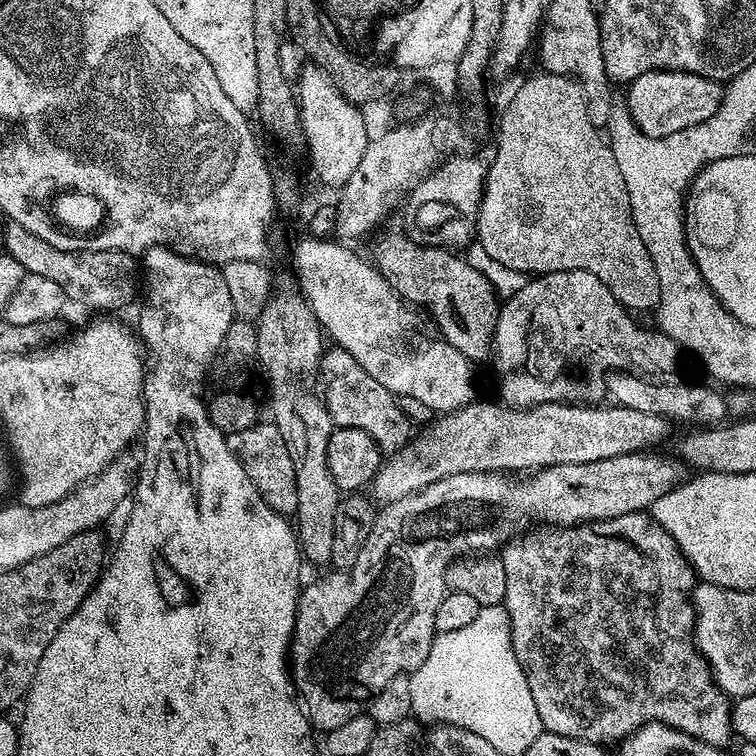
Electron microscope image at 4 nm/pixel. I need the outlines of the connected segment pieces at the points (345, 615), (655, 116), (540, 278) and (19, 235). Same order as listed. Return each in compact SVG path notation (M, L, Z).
M645 450L622 454L618 458L602 458L598 462L586 462L578 466L550 466L549 468L533 471L531 474L525 475L523 479L519 475L502 472L450 474L438 482L430 482L430 486L426 486L417 492L412 492L398 502L387 505L383 509L384 513L381 516L379 513L373 519L372 528L369 530L365 544L360 548L357 561L354 562L350 571L347 574L336 574L340 576L324 576L321 580L314 581L313 584L305 583L300 593L300 599L296 602L296 625L292 631L292 643L290 645L290 671L292 683L296 686L309 724L320 734L327 734L336 727L345 725L346 722L351 720L353 713L351 711L339 712L336 709L336 692L341 692L344 696L352 696L355 692L360 691L375 694L382 686L386 686L386 682L390 682L390 678L408 676L418 666L422 666L422 662L426 662L426 654L430 654L432 640L437 634L434 626L434 614L438 614L438 602L442 602L444 597L446 591L444 575L448 573L448 567L451 564L457 563L461 558L472 558L477 554L492 554L503 549L505 544L517 539L529 527L529 525L527 526L528 520L537 520L540 523L537 525L540 526L575 526L594 520L622 518L622 514L634 514L635 512L651 509L652 504L658 502L658 498L662 498L662 494L666 494L671 488L676 488L683 484L686 479L684 461L672 454L669 454L669 456L655 456L655 454L655 451Z
M655 68L653 72L642 74L627 85L626 91L628 91L626 103L629 116L638 126L638 130L650 138L678 134L678 130L686 130L686 126L698 126L698 122L706 122L706 118L710 118L710 114L718 110L720 100L724 96L721 81L702 78L689 72L671 72L665 68Z
M566 270L565 272L546 272L537 275L535 278L529 279L517 292L507 297L499 305L496 314L496 328L492 332L492 346L490 349L490 364L496 367L496 372L500 376L504 376L500 380L500 397L499 403L509 410L525 410L527 408L537 408L539 404L579 404L588 406L593 403L592 400L596 396L596 380L592 377L592 368L608 368L607 370L620 370L627 365L629 369L635 370L640 374L656 374L652 372L672 372L676 368L676 363L682 357L682 349L680 345L674 342L674 338L670 338L666 333L657 330L655 327L643 328L642 325L636 324L637 317L633 315L629 309L618 302L618 298L614 298L614 294L602 282L602 278L598 278L594 274L590 274L586 270Z
M11 222L5 223L3 251L18 262L29 276L50 278L62 286L69 301L77 300L88 308L101 308L101 313L112 314L115 308L124 308L138 296L138 260L133 253L114 250L71 252L58 250L50 242L42 242L30 230Z

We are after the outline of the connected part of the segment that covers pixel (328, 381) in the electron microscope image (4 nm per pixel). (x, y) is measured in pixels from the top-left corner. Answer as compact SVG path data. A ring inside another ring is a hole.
M332 346L320 357L319 375L324 375L322 399L333 425L338 428L366 430L380 448L381 453L391 454L405 448L414 435L413 421L400 409L397 397L382 382L370 378L362 366L346 349Z

